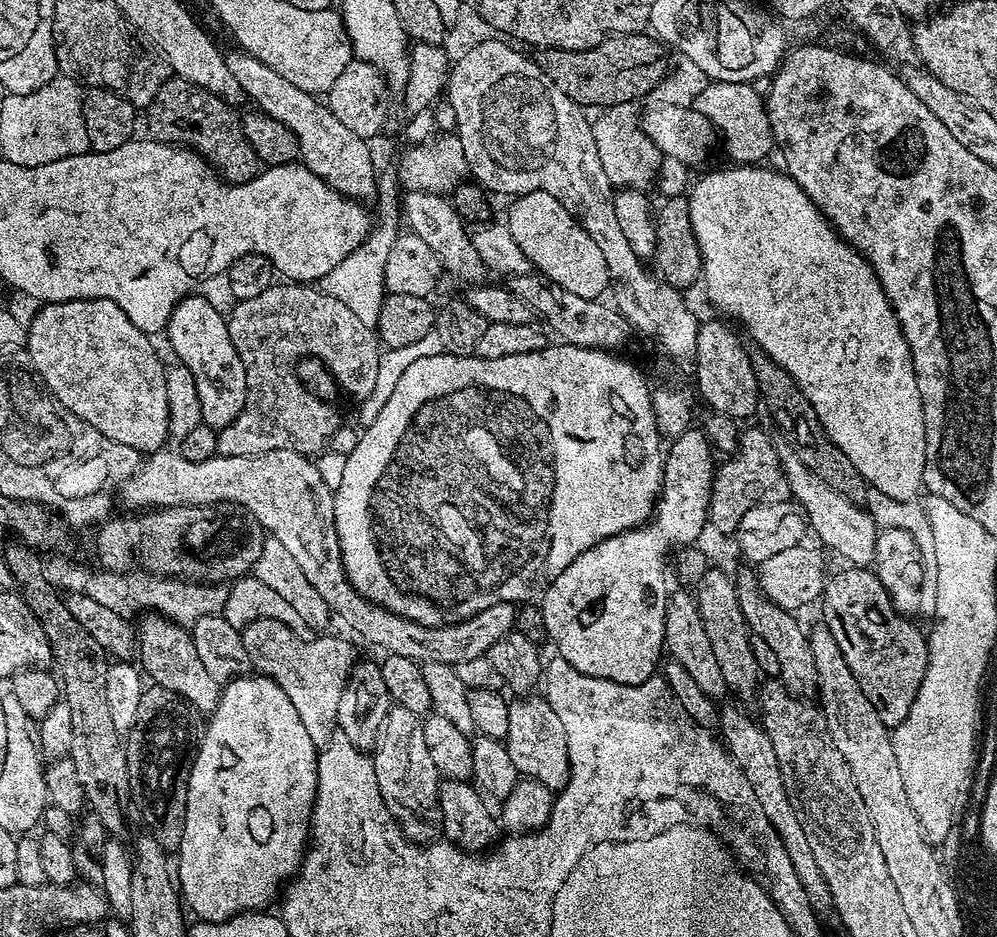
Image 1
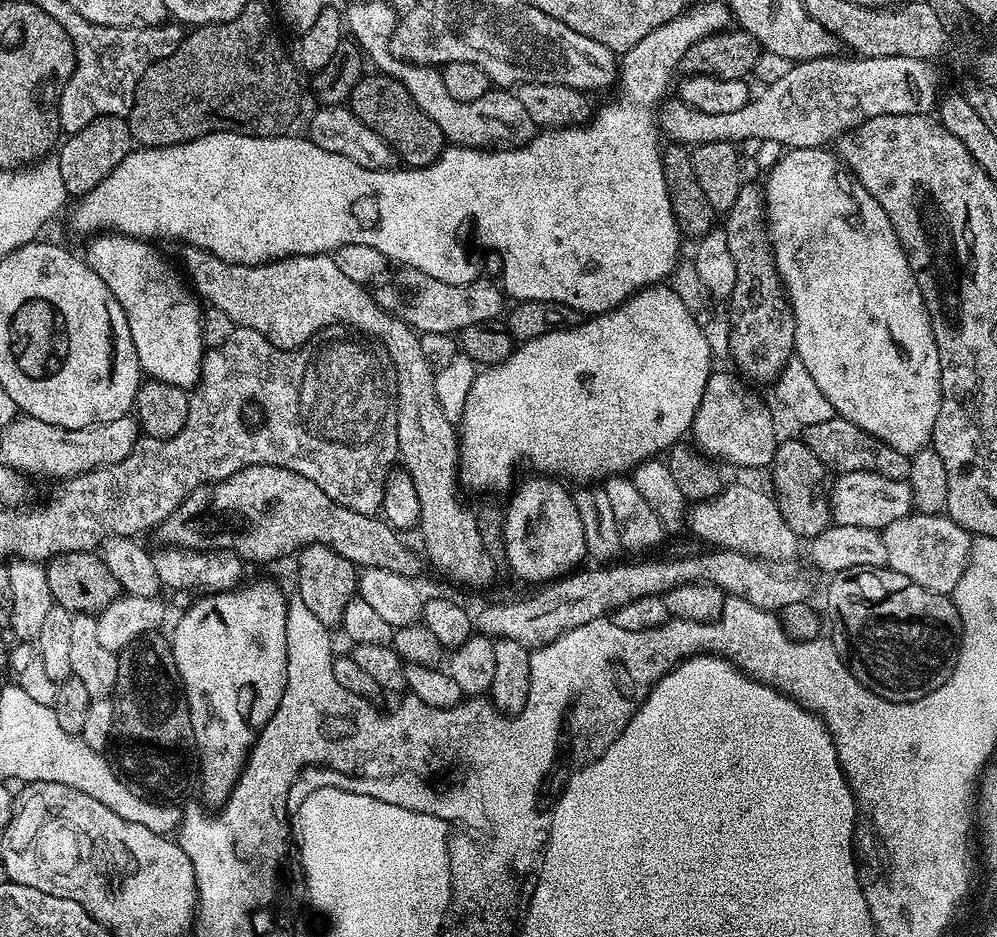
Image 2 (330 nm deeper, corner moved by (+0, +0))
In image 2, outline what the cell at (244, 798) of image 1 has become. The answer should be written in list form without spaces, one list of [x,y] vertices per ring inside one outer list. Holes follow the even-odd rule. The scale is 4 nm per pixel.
[[[245,583],[239,588],[234,588],[230,592],[213,592],[201,595],[184,613],[180,616],[180,621],[176,624],[176,629],[170,635],[172,653],[176,669],[180,675],[180,682],[184,686],[184,693],[188,699],[188,709],[190,710],[190,726],[192,727],[192,740],[196,744],[196,752],[200,755],[198,760],[198,780],[200,776],[200,792],[204,795],[205,805],[213,804],[219,806],[228,799],[232,788],[236,785],[236,779],[240,776],[248,759],[249,751],[256,743],[258,730],[270,722],[274,710],[280,704],[280,699],[286,686],[286,674],[288,673],[288,655],[286,654],[286,610],[288,609],[289,597],[284,596],[284,592],[276,584],[248,584]]]

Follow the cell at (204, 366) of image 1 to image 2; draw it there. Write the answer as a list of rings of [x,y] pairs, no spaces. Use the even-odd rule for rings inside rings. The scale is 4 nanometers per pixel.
[[[104,230],[89,240],[92,241],[86,253],[88,265],[110,286],[110,294],[118,298],[118,306],[122,306],[126,314],[141,373],[154,380],[170,382],[170,386],[185,390],[195,388],[200,382],[200,363],[206,351],[202,342],[202,308],[181,273],[176,273],[160,257],[155,243],[136,236]]]

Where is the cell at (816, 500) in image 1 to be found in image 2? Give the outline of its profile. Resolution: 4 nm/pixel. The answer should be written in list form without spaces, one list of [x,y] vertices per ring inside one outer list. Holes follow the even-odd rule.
[[[919,511],[898,518],[898,522],[890,522],[882,535],[886,542],[887,567],[910,578],[910,582],[943,596],[948,596],[958,586],[958,578],[962,578],[968,565],[974,539],[971,532],[958,526],[958,522],[946,514]]]

